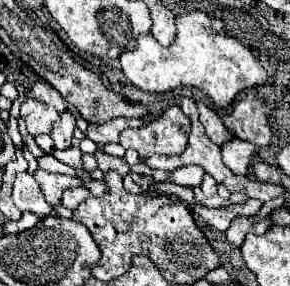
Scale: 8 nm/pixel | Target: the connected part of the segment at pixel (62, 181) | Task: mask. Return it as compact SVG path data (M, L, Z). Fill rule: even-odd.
M37 170L35 174L35 180L41 184L41 190L45 194L45 200L55 206L55 204L61 204L61 194L67 190L67 188L75 188L75 186L81 186L81 180L79 178L71 178L71 176L61 176L61 174L49 174L45 170Z

